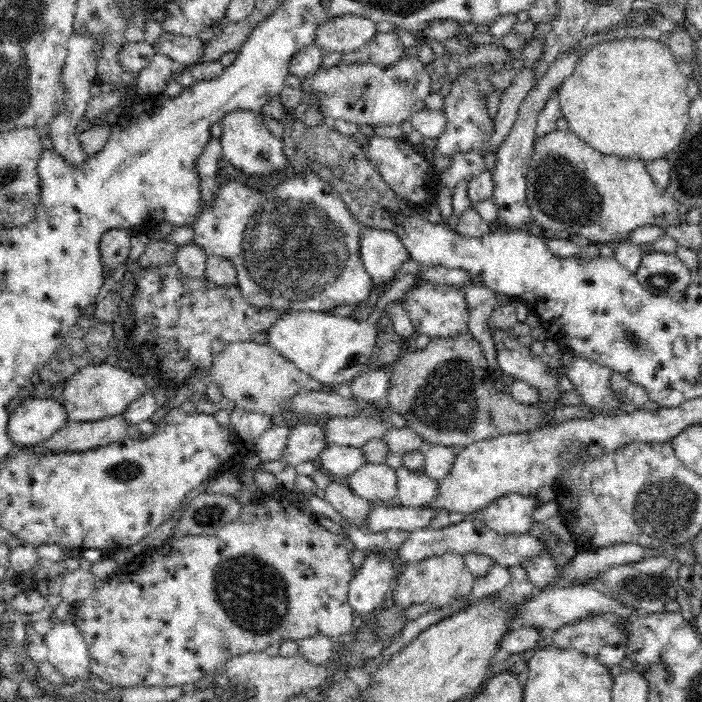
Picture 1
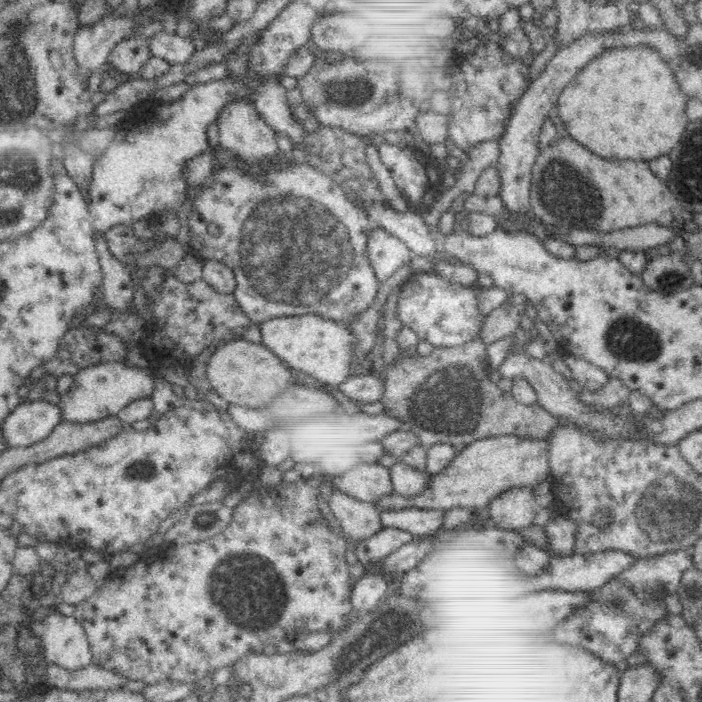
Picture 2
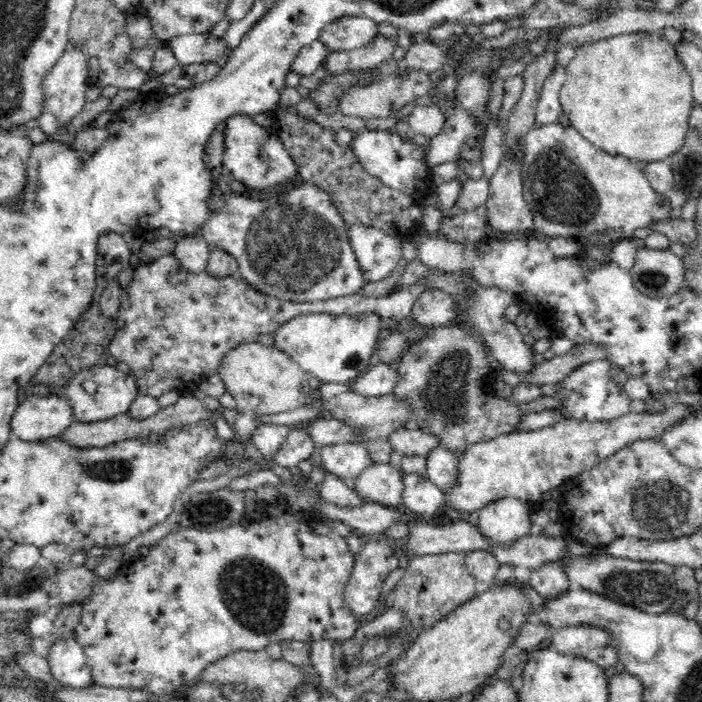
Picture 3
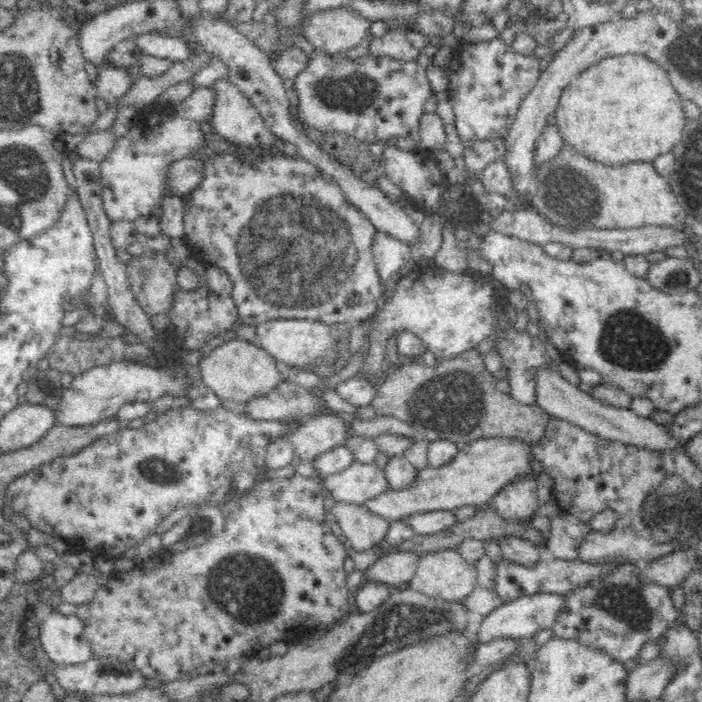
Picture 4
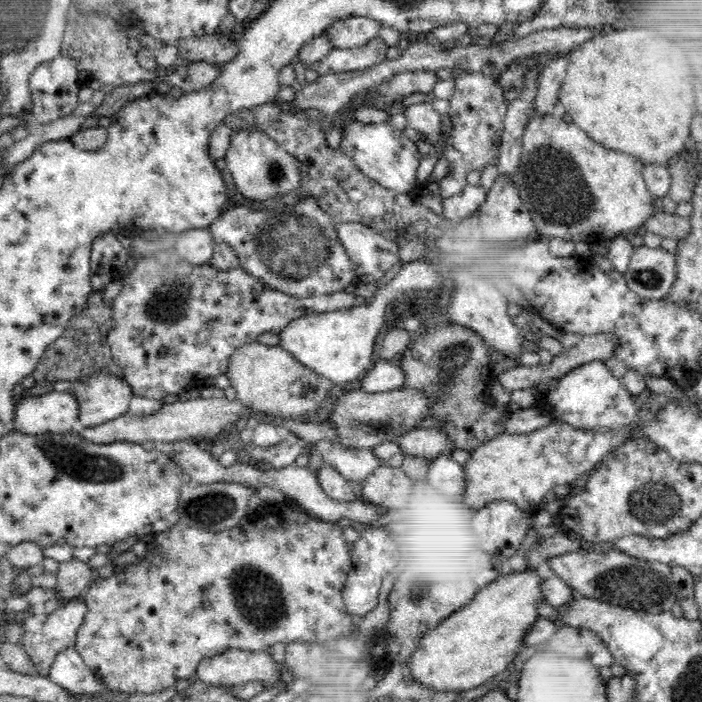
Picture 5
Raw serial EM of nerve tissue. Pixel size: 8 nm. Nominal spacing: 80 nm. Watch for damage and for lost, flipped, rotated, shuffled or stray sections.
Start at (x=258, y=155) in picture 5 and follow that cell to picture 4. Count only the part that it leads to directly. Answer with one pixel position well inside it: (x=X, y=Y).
(x=236, y=120)

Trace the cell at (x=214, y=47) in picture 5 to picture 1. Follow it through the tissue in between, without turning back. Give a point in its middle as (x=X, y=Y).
(x=185, y=51)

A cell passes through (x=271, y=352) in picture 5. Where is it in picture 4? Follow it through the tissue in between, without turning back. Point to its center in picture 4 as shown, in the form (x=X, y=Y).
(x=238, y=371)

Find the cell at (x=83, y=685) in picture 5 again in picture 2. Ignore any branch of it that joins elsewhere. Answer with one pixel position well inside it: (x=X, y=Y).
(x=65, y=644)

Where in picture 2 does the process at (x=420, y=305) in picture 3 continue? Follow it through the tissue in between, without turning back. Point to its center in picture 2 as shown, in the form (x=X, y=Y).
(x=446, y=314)

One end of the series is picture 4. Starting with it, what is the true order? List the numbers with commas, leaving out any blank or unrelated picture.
4, 2, 1, 3, 5

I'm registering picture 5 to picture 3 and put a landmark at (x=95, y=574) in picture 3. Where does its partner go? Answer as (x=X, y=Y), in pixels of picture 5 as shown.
(x=95, y=574)

